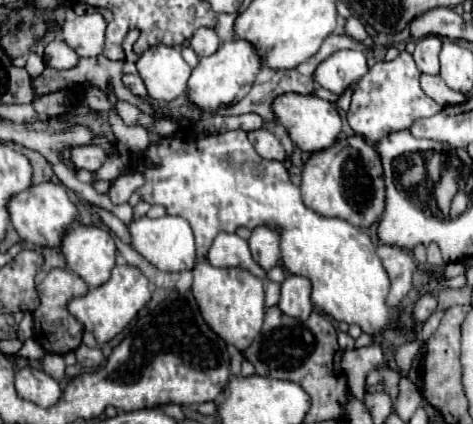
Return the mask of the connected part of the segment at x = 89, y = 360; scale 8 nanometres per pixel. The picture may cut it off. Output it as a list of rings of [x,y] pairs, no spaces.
[[[81,344],[77,350],[75,350],[75,356],[77,356],[77,362],[85,368],[97,368],[103,364],[103,352],[99,348],[89,348],[85,344]]]

